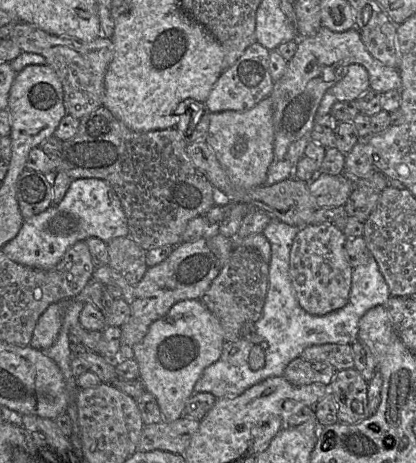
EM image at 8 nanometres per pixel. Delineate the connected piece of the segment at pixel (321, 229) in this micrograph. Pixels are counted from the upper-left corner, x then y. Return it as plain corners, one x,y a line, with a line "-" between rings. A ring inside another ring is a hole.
323,223
303,226
293,240
289,275
300,306
310,314
325,315
348,302
353,268
346,260
346,239
333,223

